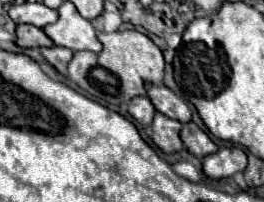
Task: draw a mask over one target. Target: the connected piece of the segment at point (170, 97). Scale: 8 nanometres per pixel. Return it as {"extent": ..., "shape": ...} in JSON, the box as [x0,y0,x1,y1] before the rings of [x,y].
{"extent":[147,83,191,123],"shape":[[[147,83],[147,97],[151,99],[153,107],[167,115],[169,119],[177,119],[181,123],[189,123],[191,121],[191,109],[189,105],[179,97],[175,95],[171,89],[167,89],[165,85],[151,85]]]}

